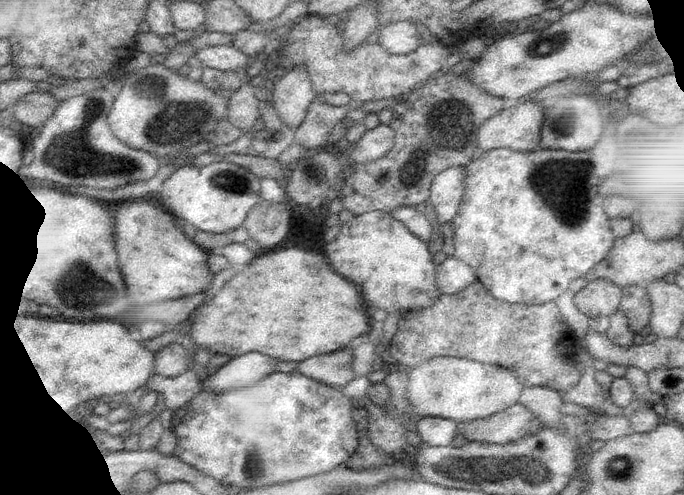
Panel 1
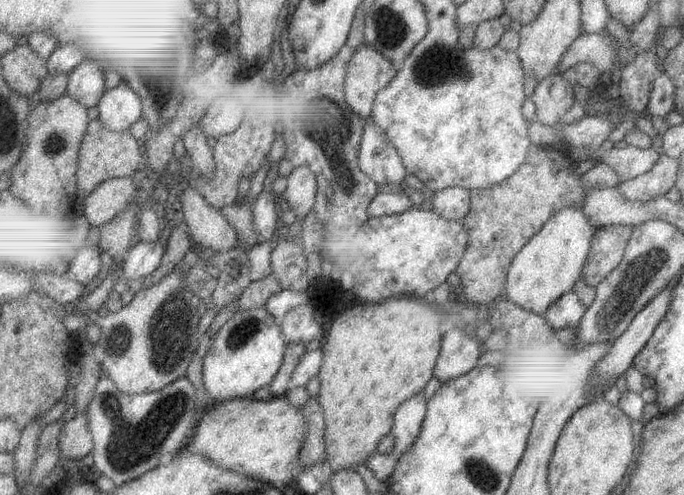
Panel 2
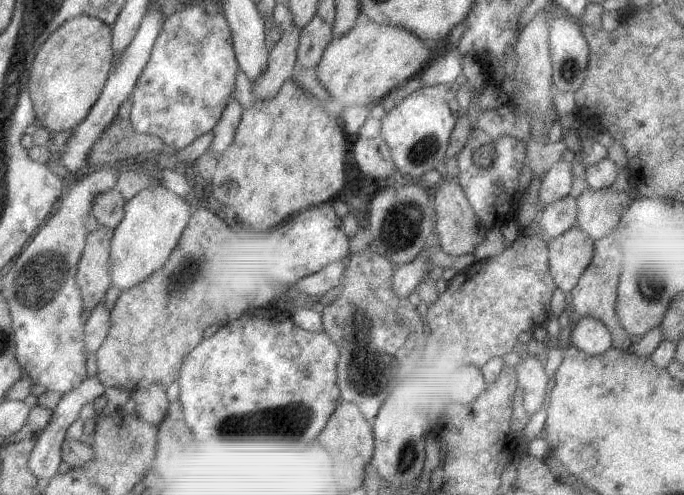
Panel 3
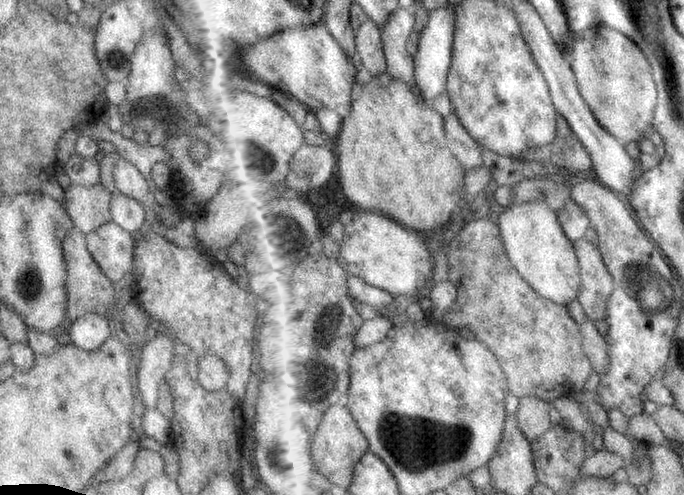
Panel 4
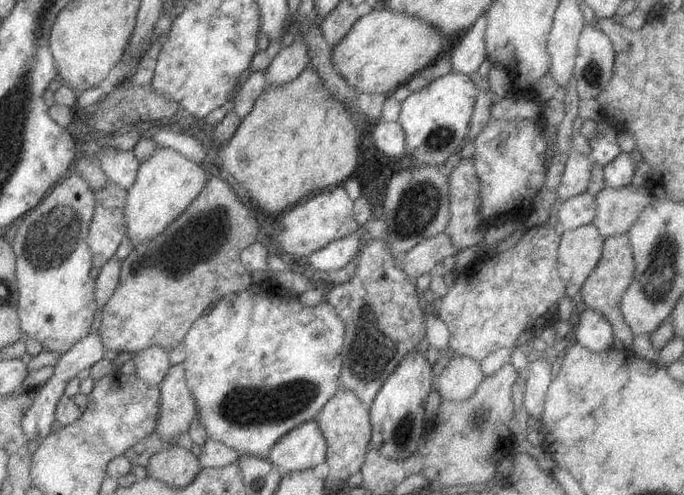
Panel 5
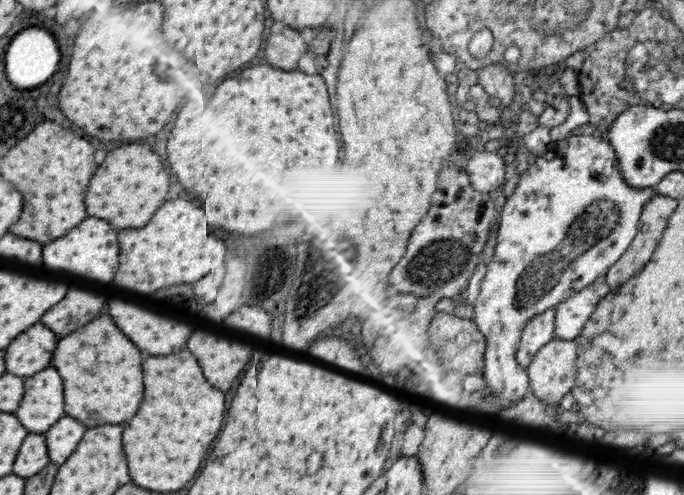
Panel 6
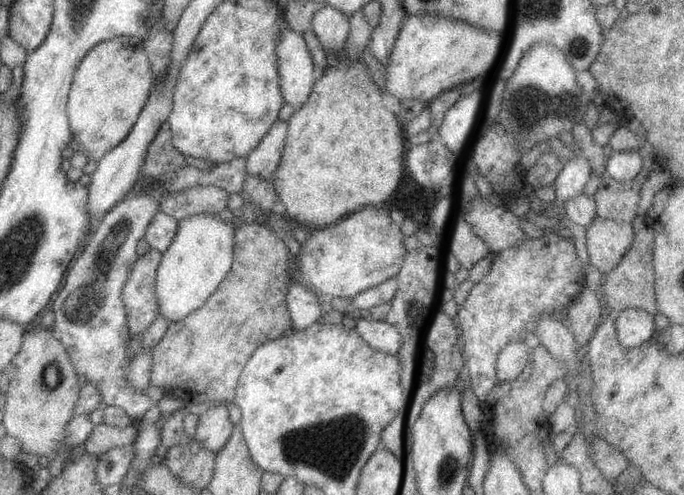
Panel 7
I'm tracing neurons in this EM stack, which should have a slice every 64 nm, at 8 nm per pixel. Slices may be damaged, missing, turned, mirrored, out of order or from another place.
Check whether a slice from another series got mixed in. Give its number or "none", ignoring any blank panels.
6

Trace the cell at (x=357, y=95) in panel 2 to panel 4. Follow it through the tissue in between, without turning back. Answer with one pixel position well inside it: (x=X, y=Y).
(x=336, y=445)

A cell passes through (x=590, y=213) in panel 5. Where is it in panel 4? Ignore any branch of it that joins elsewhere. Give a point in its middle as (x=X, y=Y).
(x=126, y=212)

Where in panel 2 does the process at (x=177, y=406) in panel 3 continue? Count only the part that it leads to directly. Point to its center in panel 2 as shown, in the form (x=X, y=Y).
(x=543, y=43)

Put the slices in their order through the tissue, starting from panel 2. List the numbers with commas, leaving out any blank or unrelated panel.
2, 1, 7, 4, 3, 5

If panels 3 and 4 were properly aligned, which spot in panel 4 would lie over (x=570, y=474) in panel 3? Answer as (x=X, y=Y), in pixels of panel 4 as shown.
(x=111, y=466)

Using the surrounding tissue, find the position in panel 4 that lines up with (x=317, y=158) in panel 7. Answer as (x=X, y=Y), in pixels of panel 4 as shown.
(x=418, y=158)

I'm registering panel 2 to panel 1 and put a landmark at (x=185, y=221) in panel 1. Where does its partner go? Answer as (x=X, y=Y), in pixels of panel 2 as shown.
(x=248, y=391)

